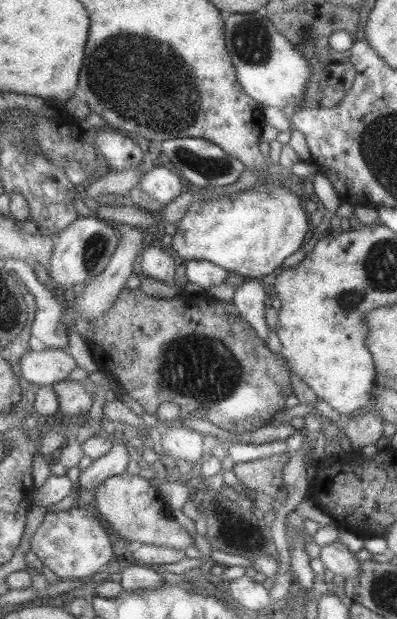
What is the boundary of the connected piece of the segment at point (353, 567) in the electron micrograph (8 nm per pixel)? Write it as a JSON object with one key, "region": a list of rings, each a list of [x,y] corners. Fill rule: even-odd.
{"region":[[[338,539],[320,547],[318,558],[322,562],[324,569],[331,571],[335,575],[352,578],[358,574],[360,560],[357,557],[355,559],[353,553],[349,552]]]}

